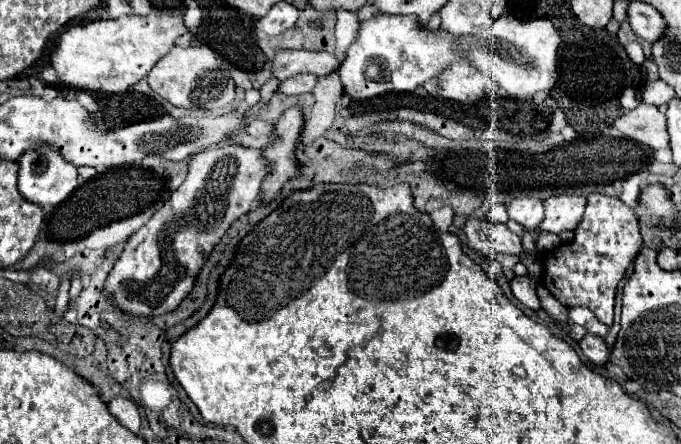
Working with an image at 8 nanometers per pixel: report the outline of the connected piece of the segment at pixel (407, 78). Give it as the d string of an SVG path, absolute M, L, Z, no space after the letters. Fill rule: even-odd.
M374 15L372 19L360 21L360 39L354 45L350 45L346 55L348 57L342 61L342 67L338 69L344 93L352 101L366 101L386 93L412 93L424 81L440 73L440 69L448 65L456 53L452 47L452 37L440 31L424 31L412 15Z

